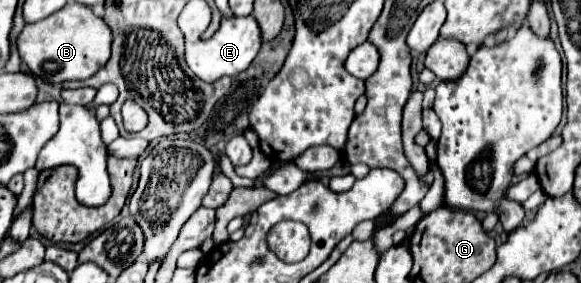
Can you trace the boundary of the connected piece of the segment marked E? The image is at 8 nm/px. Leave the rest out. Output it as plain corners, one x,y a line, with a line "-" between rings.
253,16
247,18
223,18
219,30
209,40
195,40
185,44
185,62
191,68
191,72
205,80
205,82
217,82
223,76
235,78
245,68
249,68
251,60
257,56
261,48
261,30

